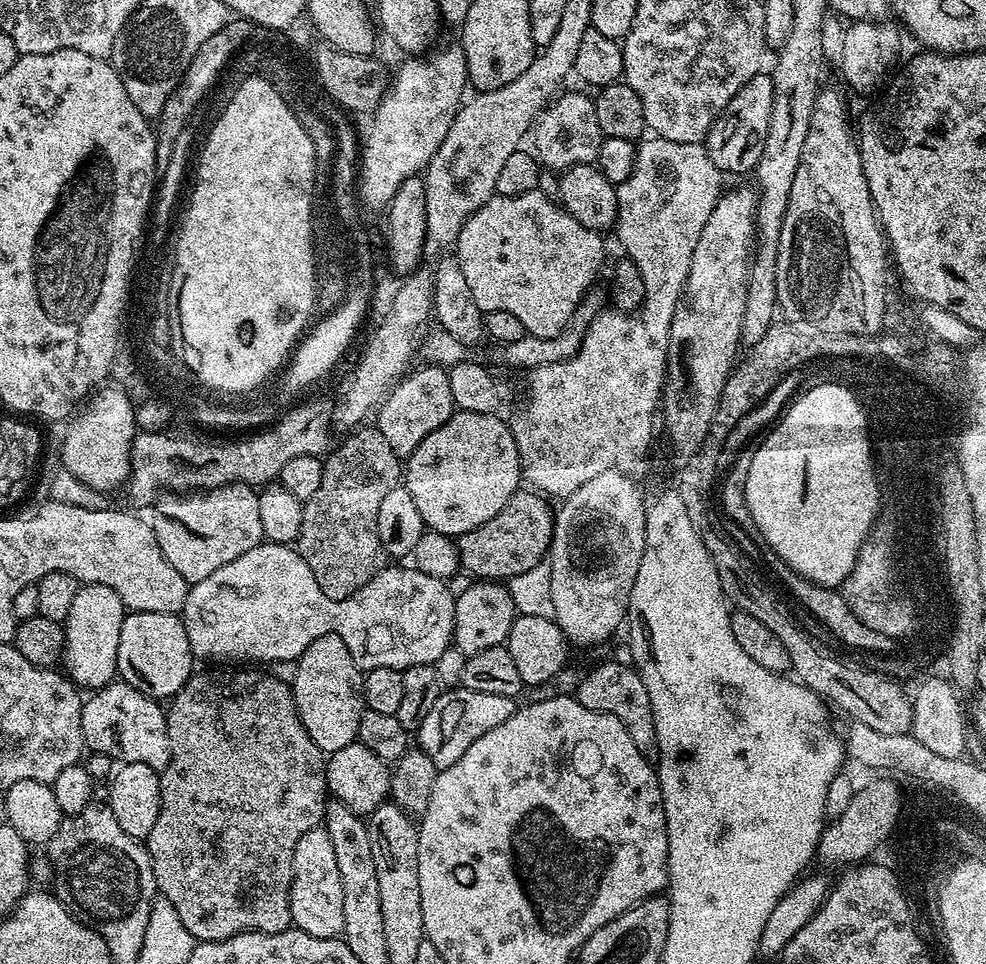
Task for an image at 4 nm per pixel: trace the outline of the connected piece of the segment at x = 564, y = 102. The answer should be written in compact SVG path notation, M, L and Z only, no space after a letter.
M566 92L557 95L534 124L534 155L545 169L563 170L573 168L576 164L596 164L600 153L602 133L596 117L595 99L580 92Z

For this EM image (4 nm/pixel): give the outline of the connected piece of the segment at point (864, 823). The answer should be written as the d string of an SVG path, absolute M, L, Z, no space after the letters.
M873 778L867 786L858 790L858 794L854 794L850 806L846 806L846 810L842 810L842 814L825 827L824 833L820 835L816 856L828 864L859 865L871 857L868 855L887 838L888 832L895 830L899 816L900 792L895 782Z

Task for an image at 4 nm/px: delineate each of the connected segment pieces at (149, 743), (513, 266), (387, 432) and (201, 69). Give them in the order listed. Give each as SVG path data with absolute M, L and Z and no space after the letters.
M111 682L103 688L93 691L92 696L83 701L82 710L82 734L85 745L92 752L101 752L111 756L113 761L129 764L130 762L142 762L150 766L155 772L161 773L170 762L172 751L170 750L170 734L168 733L168 717L163 707L159 708L157 701L151 696L142 694L136 688L123 682Z
M537 190L526 194L518 194L517 196L491 196L462 226L460 237L458 237L454 245L454 252L462 266L462 274L466 278L466 283L470 285L470 294L474 294L474 302L480 308L481 313L506 310L510 314L514 314L514 318L518 318L518 322L522 322L527 335L554 338L563 328L568 327L568 323L571 322L572 316L575 314L581 300L588 295L590 289L595 285L592 283L595 282L596 275L599 274L600 267L604 264L603 239L605 237L601 233L595 232L593 228L582 226L582 222L578 222L571 214L565 212L563 207L553 197L552 201L550 197L543 196L542 193L543 191Z
M439 366L423 367L418 369L417 372L412 370L401 376L392 385L374 416L374 427L382 434L382 438L386 438L390 450L394 450L394 454L401 458L412 456L414 450L418 450L418 446L422 446L422 441L430 438L430 434L434 434L434 430L438 430L438 426L446 423L457 411L454 394L450 394L450 378L447 371Z
M232 18L222 26L222 30L218 30L218 34L210 34L210 38L206 38L206 42L202 42L198 54L194 54L190 66L184 71L184 77L180 79L180 85L174 90L174 94L170 94L170 98L166 98L166 106L162 106L160 115L155 121L160 127L159 162L161 166L165 166L167 163L172 140L178 138L179 134L189 127L187 125L188 119L191 118L192 111L199 106L200 99L211 90L212 83L221 79L222 74L216 71L216 68L219 68L223 73L225 70L220 64L228 68L230 61L233 59L228 55L228 52L236 56L241 51L240 47L243 44L247 45L252 39L248 35L248 20Z

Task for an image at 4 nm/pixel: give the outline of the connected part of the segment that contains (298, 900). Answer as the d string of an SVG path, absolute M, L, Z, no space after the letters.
M323 827L311 828L298 838L298 846L294 846L294 862L292 863L292 885L288 888L286 899L288 899L288 912L292 915L291 923L300 931L310 934L314 938L326 938L327 940L339 937L344 931L344 919L342 918L342 874L338 874L338 858L334 856L334 842L330 840L330 834Z

